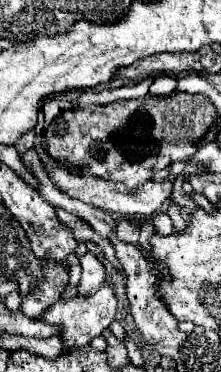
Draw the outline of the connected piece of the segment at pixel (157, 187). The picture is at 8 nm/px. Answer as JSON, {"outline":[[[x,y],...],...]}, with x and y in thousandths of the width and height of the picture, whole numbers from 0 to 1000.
{"outline":[[[217,452],[217,468],[226,468],[226,484],[253,495],[253,505],[281,511],[290,522],[308,522],[317,532],[371,538],[371,543],[416,548],[416,554],[434,554],[452,565],[480,565],[480,570],[534,570],[561,586],[579,586],[579,581],[661,586],[661,581],[706,575],[724,565],[724,554],[769,532],[778,489],[787,489],[787,473],[760,473],[733,489],[670,484],[643,500],[579,505],[543,489],[489,489],[489,484],[452,484],[452,478],[416,478],[416,473],[353,473],[353,468],[326,468],[308,457],[281,457],[281,452],[235,452],[235,457]]]}

